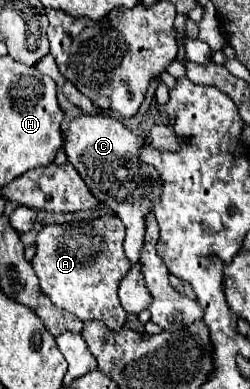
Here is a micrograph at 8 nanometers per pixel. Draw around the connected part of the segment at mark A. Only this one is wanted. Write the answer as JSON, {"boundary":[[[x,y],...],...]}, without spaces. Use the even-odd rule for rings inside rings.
{"boundary":[[[103,214],[93,220],[83,220],[83,222],[67,222],[67,224],[49,224],[37,234],[35,242],[35,256],[31,260],[33,270],[39,278],[41,290],[51,298],[51,302],[59,308],[65,308],[73,316],[81,318],[81,322],[87,320],[101,320],[105,322],[111,330],[121,330],[125,324],[125,310],[117,298],[117,286],[121,278],[131,270],[131,262],[125,256],[123,250],[123,240],[125,240],[125,226],[115,214]]]}

